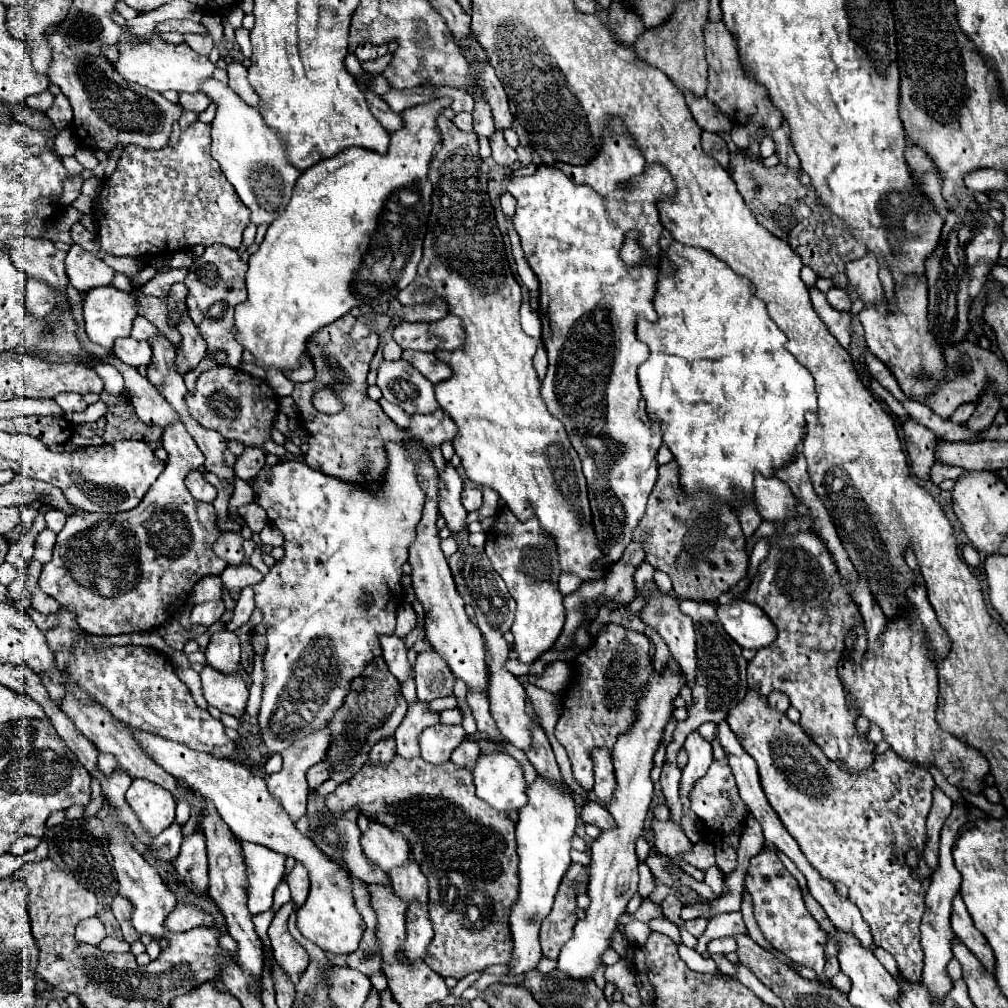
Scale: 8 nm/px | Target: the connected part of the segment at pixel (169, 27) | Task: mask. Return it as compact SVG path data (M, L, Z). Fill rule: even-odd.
M175 19L175 21L161 21L155 27L157 33L167 33L167 31L177 31L177 33L201 33L201 35L209 35L209 31L195 21L185 21L185 19Z

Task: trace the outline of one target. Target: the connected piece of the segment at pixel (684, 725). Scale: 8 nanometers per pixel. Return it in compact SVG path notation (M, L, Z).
M683 601L679 603L681 611L685 615L689 615L693 619L695 625L695 633L697 633L697 673L695 673L695 683L691 687L691 695L693 701L687 707L689 717L685 721L677 721L677 727L673 731L673 741L667 745L667 753L665 753L665 763L663 763L663 773L661 773L661 791L667 799L667 805L671 809L671 817L675 823L681 821L681 801L679 801L679 779L681 779L681 769L677 767L677 753L685 743L685 737L689 731L697 729L701 723L705 721L721 721L727 717L727 711L737 705L747 691L747 677L745 677L745 669L747 669L747 661L741 655L741 647L725 633L725 629L721 627L715 609L717 603L699 603L699 601Z

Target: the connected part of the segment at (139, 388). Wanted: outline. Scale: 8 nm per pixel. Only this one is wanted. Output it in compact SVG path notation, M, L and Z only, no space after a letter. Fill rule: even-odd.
M113 353L109 357L105 357L103 361L117 367L119 373L123 375L125 393L129 395L129 399L135 407L135 413L143 423L165 427L179 419L177 413L173 411L173 407L161 397L161 393L157 393L157 389L153 389L153 385L149 385L149 381L143 375L139 375L137 369L133 369L131 365L121 365L121 361L117 361L117 357Z

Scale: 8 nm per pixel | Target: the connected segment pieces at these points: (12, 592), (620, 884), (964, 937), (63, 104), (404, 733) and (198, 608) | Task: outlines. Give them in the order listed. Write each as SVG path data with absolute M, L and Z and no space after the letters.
M21 574L9 586L7 586L7 590L7 597L12 603L21 599L25 590L25 574Z
M663 667L663 671L653 669L649 683L645 685L643 697L637 701L637 715L633 725L627 733L621 733L617 737L617 745L613 747L617 787L613 791L613 801L609 801L605 807L615 819L615 829L601 831L601 835L591 845L591 881L587 889L591 905L587 909L587 919L577 923L573 939L563 945L557 959L557 967L569 971L569 975L573 975L575 979L591 977L595 967L601 965L601 955L609 949L611 935L617 929L617 919L625 913L629 899L637 891L639 861L635 855L635 841L643 833L643 825L653 799L653 781L649 777L653 767L653 755L663 741L665 727L673 717L673 699L679 695L683 685L687 685L683 671L673 671L671 667Z
M961 895L955 897L953 901L953 911L951 911L951 929L953 933L959 937L961 943L965 943L969 947L969 951L973 951L973 955L981 961L981 965L993 973L995 969L995 955L989 947L989 943L985 941L985 937L975 929L973 919L961 899Z
M57 95L53 105L47 109L47 117L53 121L57 131L67 129L71 125L71 121L73 121L73 111L71 111L69 99L63 97L63 95Z
M413 701L409 703L409 711L401 725L395 731L395 741L397 741L397 755L405 759L413 759L419 755L417 749L417 737L421 731L429 725L439 723L439 713L429 709L429 703L423 701Z
M207 601L207 603L199 603L195 605L193 613L191 613L191 621L193 625L213 625L215 621L219 621L219 617L225 613L225 603L223 601Z

